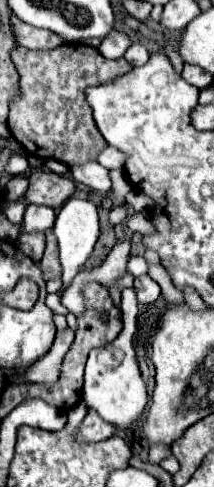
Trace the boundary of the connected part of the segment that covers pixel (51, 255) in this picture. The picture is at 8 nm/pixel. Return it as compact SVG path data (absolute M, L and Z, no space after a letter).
M53 230L47 232L47 248L43 254L43 260L39 262L43 270L43 278L59 278L61 276L61 264L57 262L57 240L53 238Z

